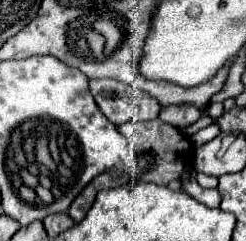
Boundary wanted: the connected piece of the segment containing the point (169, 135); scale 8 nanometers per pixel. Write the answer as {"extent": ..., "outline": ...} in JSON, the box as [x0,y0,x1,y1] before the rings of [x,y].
{"extent":[69,119,193,223],"outline":[[[155,119],[155,121],[137,121],[137,123],[129,121],[129,123],[119,125],[117,129],[129,141],[129,153],[127,153],[127,157],[119,165],[115,165],[107,173],[101,173],[99,177],[95,177],[81,191],[81,195],[75,199],[75,203],[71,203],[69,215],[71,215],[71,219],[75,223],[79,223],[87,215],[87,211],[93,205],[95,195],[97,195],[99,189],[121,187],[121,185],[127,185],[127,183],[157,183],[157,185],[167,185],[171,179],[179,179],[181,177],[181,173],[185,171],[187,155],[189,155],[189,161],[191,161],[193,145],[189,143],[189,139],[177,127],[173,127],[169,123],[163,123],[161,119]]]}

